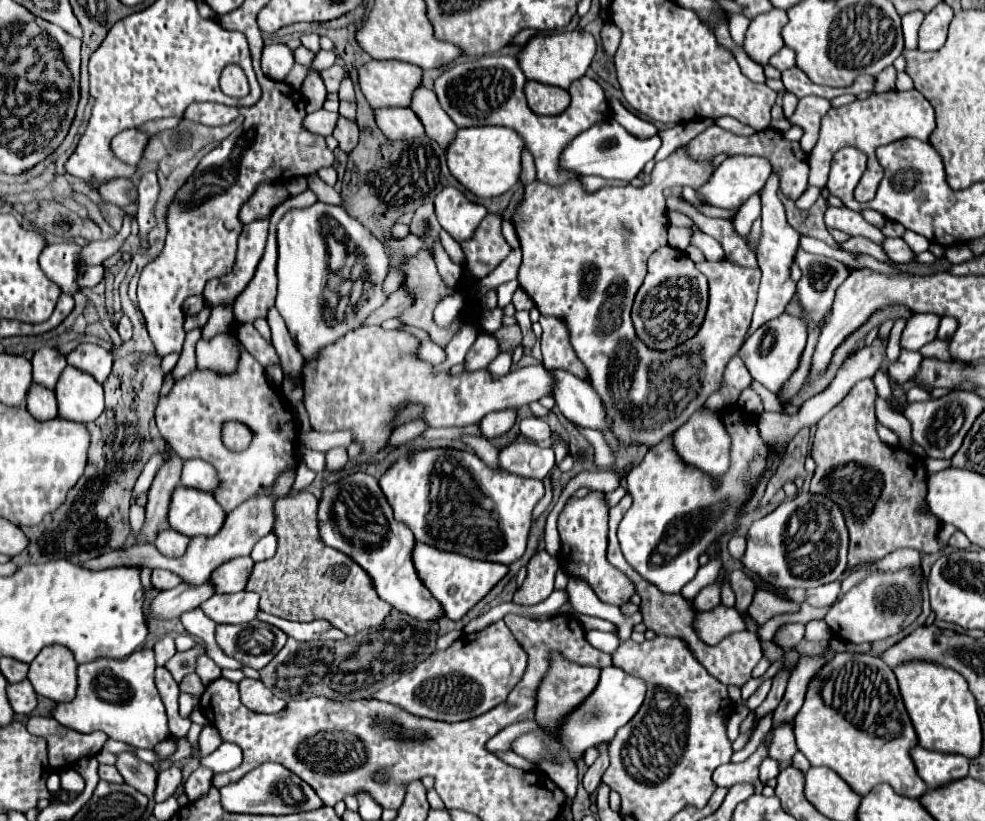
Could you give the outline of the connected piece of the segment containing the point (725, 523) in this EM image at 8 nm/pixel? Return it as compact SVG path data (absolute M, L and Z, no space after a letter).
M737 406L719 410L723 424L727 426L727 432L731 434L731 470L725 474L719 488L715 488L705 474L699 474L695 468L681 462L681 458L671 450L671 442L659 442L649 448L647 456L639 466L635 466L629 472L627 484L629 494L633 496L633 506L627 510L619 524L619 542L623 556L627 562L653 586L657 586L665 594L677 594L699 570L699 556L715 544L725 532L731 532L737 518L739 518L739 506L743 506L747 494L751 494L751 488L745 486L745 470L749 460L759 454L767 458L767 446L759 442L759 434L755 434L755 418L747 416Z

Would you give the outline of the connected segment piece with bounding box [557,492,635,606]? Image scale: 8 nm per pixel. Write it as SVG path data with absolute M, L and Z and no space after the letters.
M589 492L585 498L569 498L557 520L557 530L559 530L559 538L561 538L561 550L557 554L557 560L567 576L585 580L601 602L613 604L613 606L623 606L629 602L629 598L631 598L631 594L635 594L635 590L631 586L631 580L607 562L607 556L605 556L607 510L609 508L607 508L601 492Z

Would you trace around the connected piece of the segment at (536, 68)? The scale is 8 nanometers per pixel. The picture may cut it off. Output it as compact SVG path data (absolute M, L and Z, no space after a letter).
M573 30L573 32L539 34L539 36L531 38L521 48L521 52L517 54L517 64L519 64L519 68L527 80L535 80L541 84L559 86L559 88L567 90L573 80L581 78L587 72L593 56L595 56L595 50L597 50L597 42L587 32Z

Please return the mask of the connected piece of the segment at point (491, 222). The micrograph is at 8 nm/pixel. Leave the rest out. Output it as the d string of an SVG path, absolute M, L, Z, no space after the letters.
M487 214L475 234L467 242L461 242L461 250L465 254L465 270L473 276L473 282L491 274L511 252L501 234L501 218Z

